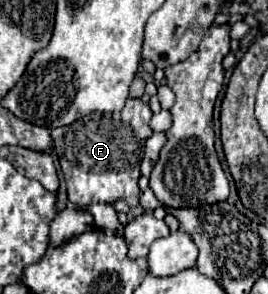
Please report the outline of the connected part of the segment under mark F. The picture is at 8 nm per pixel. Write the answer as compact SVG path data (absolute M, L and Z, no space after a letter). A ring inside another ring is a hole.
M127 99L119 113L109 117L87 115L67 127L51 131L53 147L61 163L67 183L67 197L77 207L91 203L109 203L123 199L129 207L139 205L139 163L143 157L145 141L153 133L149 127L151 109L141 99Z

